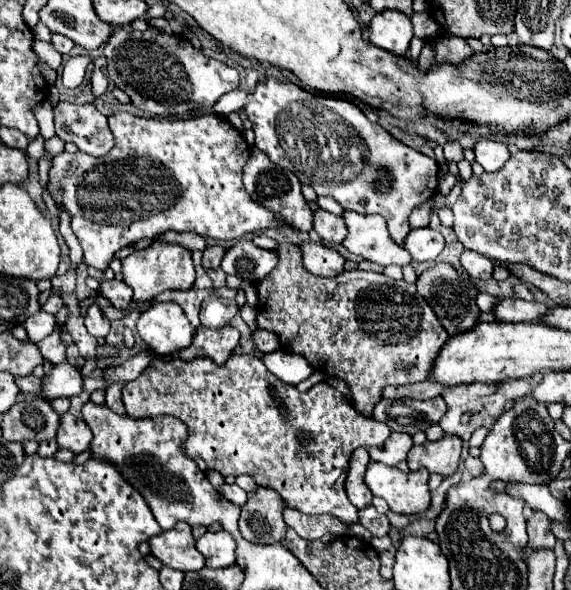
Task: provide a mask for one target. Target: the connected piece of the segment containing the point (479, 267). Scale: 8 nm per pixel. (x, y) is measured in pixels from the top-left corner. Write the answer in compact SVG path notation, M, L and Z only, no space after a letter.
M464 249L464 253L460 255L460 265L468 273L468 277L474 281L488 281L494 271L492 259L484 257L480 253L468 251L468 249Z

